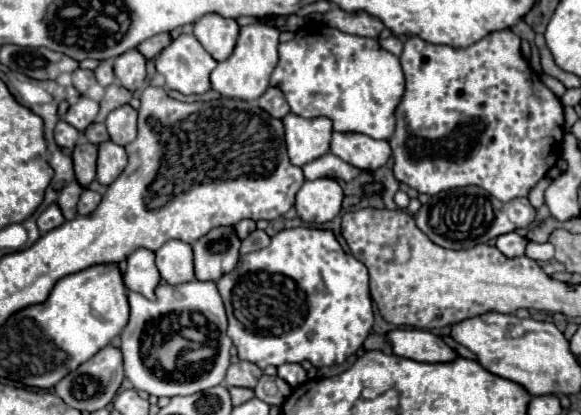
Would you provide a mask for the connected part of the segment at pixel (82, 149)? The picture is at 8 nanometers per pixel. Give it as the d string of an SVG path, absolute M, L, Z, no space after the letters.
M81 142L73 150L73 164L75 164L75 178L77 182L87 188L91 180L95 180L95 164L97 164L97 144Z

